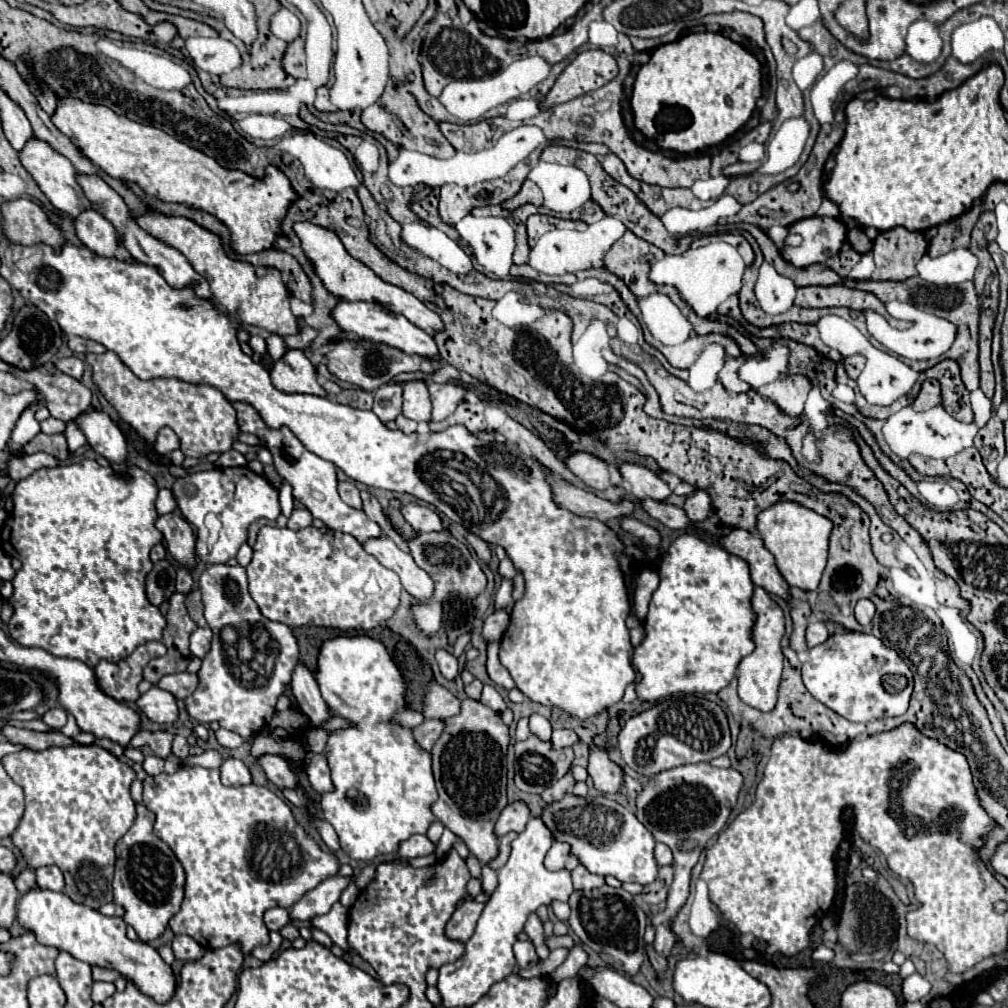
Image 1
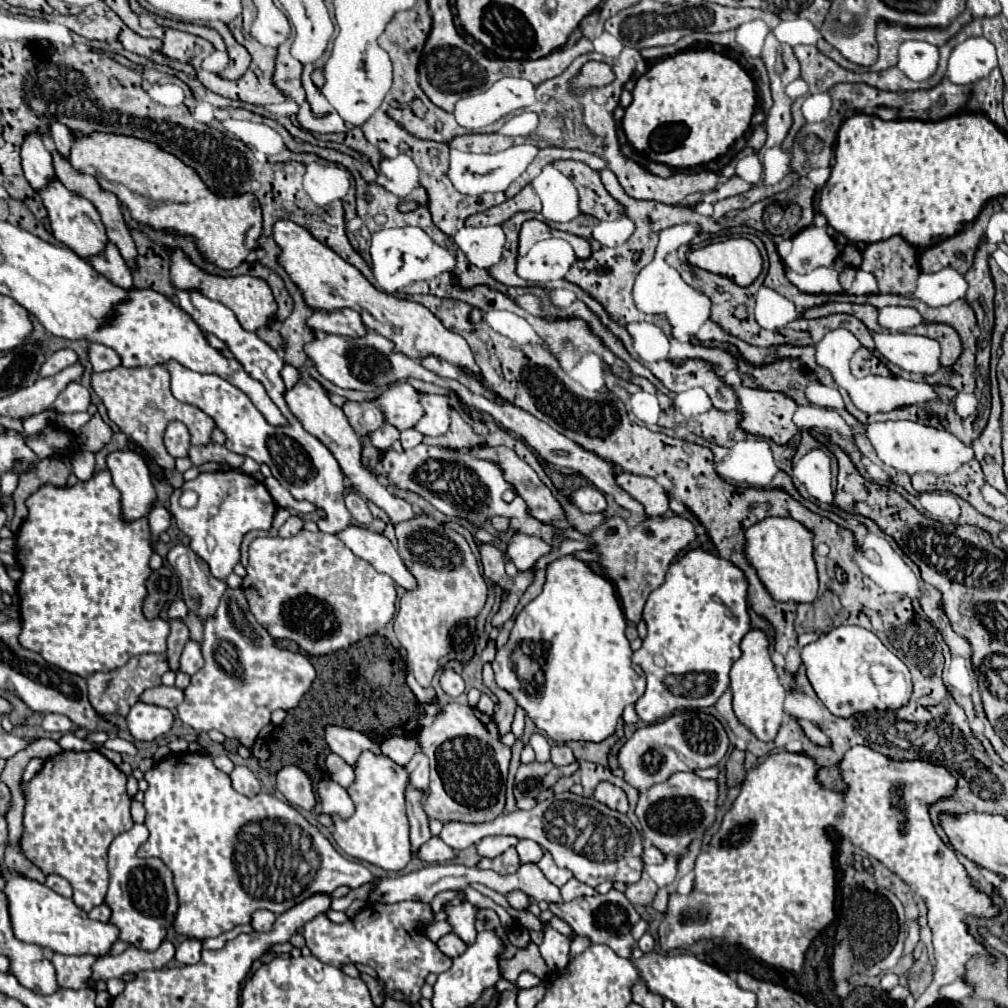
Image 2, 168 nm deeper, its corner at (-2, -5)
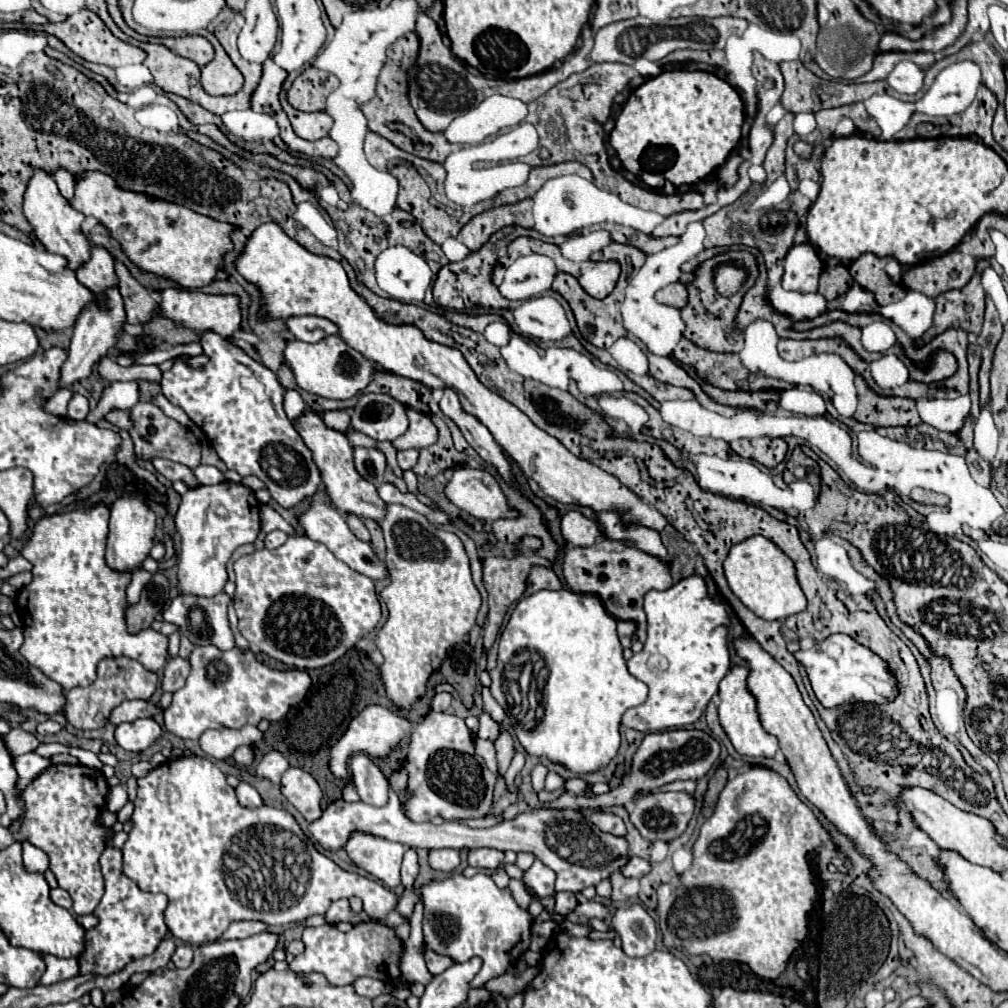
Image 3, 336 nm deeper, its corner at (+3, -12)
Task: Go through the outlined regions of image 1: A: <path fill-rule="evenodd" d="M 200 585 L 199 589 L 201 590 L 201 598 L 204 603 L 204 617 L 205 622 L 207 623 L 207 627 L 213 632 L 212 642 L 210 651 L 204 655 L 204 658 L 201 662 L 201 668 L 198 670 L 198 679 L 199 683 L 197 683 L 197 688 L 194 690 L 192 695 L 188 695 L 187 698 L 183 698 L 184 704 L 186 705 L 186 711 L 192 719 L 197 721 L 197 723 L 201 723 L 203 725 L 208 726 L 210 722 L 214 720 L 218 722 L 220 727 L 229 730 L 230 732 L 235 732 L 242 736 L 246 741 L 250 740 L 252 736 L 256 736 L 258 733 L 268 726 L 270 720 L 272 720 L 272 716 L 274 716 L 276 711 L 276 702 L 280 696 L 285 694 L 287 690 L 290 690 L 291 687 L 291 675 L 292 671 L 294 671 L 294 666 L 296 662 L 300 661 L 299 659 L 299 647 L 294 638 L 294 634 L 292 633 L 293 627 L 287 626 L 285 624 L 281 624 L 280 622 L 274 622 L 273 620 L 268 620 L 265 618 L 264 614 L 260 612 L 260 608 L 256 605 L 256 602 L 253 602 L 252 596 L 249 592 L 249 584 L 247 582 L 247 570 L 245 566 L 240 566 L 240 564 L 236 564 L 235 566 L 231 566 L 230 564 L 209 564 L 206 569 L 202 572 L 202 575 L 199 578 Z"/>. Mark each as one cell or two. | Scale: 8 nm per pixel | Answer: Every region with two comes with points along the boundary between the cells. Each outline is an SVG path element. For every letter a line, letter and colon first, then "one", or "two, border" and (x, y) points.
A: one

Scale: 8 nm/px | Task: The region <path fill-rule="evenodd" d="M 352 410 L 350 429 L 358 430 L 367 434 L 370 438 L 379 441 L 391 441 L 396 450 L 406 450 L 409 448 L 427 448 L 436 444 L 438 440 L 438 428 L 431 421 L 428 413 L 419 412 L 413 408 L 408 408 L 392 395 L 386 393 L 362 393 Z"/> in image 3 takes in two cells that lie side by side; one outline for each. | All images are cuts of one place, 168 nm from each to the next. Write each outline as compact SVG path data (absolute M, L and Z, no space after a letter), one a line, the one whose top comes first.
M362 393L352 410L350 429L379 441L399 438L409 429L408 407L386 393Z
M413 408L407 409L409 429L399 438L393 440L396 450L406 450L409 448L427 448L436 444L438 440L438 428L431 421L428 413L419 412Z

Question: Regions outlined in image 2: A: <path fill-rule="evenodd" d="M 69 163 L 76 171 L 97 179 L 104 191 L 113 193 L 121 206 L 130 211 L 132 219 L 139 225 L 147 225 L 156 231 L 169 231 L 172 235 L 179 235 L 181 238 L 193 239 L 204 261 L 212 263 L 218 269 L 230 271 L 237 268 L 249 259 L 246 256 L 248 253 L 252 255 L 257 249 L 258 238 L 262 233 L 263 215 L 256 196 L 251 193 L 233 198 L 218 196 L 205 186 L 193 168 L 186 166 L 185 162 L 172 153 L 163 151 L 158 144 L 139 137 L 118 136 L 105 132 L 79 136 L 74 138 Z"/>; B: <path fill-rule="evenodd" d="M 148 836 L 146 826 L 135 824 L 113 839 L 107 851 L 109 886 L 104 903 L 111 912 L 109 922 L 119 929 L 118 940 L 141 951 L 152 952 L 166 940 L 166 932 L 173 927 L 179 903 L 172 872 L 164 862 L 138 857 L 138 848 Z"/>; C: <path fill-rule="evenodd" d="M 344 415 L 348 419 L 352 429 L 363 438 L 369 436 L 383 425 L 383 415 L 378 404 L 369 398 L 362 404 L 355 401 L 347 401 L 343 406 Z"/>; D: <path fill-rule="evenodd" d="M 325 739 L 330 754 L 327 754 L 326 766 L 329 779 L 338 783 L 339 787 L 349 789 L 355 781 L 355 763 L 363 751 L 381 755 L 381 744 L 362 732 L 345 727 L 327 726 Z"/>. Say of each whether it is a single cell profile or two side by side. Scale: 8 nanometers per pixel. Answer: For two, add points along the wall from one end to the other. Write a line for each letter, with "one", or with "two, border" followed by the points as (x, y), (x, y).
A: one
B: one
C: one
D: two, border (330, 752), (341, 756), (353, 768)

